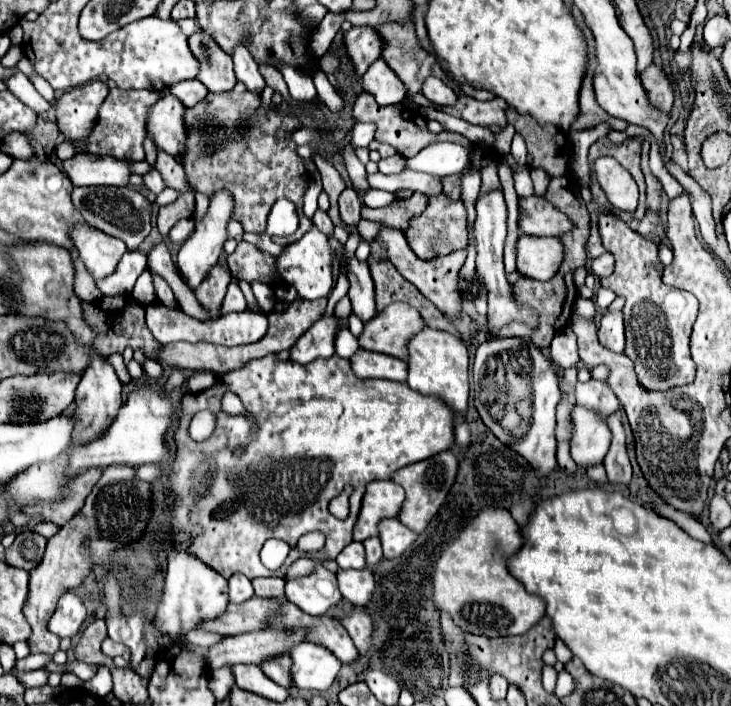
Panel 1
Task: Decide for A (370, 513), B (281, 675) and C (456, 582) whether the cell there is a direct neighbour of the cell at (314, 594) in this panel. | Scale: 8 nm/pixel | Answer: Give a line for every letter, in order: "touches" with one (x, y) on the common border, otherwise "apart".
A: apart
B: apart
C: apart

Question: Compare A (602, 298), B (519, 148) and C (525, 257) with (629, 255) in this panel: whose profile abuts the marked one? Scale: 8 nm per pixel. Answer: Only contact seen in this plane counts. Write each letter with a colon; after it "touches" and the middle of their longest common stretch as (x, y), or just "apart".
A: touches (608, 288)
B: apart
C: apart

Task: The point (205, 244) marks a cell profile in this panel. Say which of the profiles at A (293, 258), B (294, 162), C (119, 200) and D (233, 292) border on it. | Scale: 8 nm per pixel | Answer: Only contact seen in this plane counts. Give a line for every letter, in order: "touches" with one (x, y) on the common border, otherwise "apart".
A: apart
B: touches (232, 197)
C: apart
D: apart

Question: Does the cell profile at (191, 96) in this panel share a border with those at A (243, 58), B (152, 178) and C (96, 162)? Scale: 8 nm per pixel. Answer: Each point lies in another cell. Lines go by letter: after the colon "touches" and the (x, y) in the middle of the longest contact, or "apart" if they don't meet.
A: apart
B: apart
C: apart

